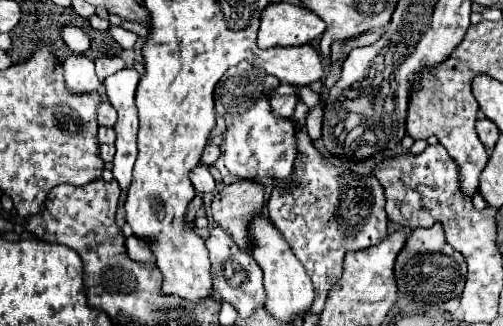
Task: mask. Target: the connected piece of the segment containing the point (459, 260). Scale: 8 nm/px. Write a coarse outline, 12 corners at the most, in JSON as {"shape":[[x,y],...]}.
{"shape":[[441,224],[413,230],[395,262],[415,302],[461,296],[467,262]]}

